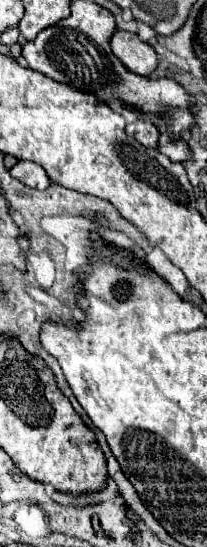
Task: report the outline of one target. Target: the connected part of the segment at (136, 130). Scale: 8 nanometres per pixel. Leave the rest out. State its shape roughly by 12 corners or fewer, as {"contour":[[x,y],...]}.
{"contour":[[151,120],[127,124],[127,136],[157,148],[159,130]]}

